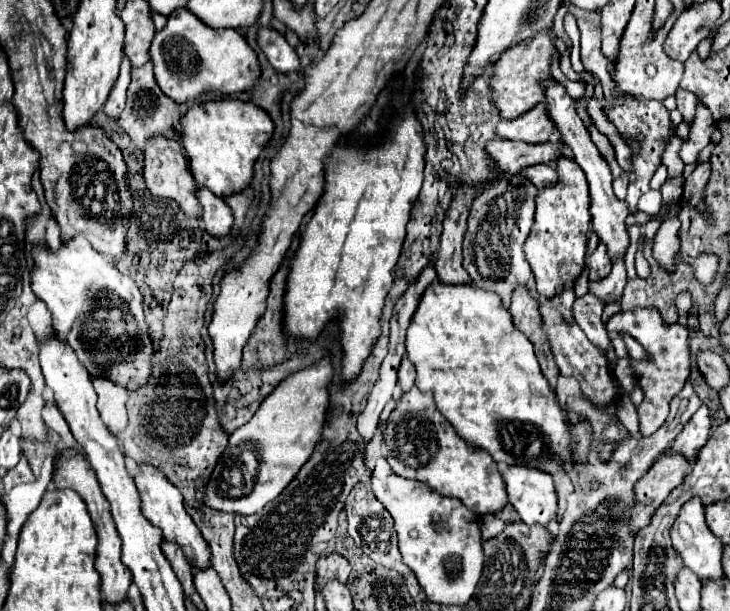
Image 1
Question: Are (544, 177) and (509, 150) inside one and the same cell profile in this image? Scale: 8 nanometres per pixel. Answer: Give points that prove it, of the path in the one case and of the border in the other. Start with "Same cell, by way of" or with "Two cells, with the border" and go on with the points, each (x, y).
Two cells, with the border (520, 174), (520, 171), (522, 171), (522, 169), (530, 167), (530, 165), (545, 163), (551, 164), (551, 166), (553, 166)

